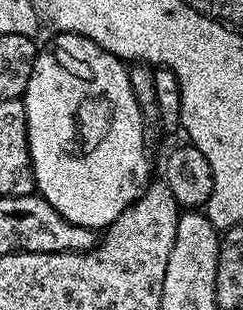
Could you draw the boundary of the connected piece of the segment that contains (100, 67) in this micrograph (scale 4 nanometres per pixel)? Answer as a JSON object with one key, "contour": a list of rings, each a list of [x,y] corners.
{"contour":[[[58,32],[53,36],[55,38],[46,47],[43,45],[38,51],[34,67],[32,68],[32,76],[28,80],[28,88],[24,95],[26,131],[28,132],[30,163],[34,169],[34,184],[37,193],[52,208],[56,208],[56,212],[60,212],[60,216],[64,216],[64,220],[68,220],[72,224],[80,224],[84,228],[101,231],[103,228],[112,225],[144,193],[146,187],[152,181],[152,175],[150,175],[150,158],[146,155],[146,133],[148,133],[148,130],[143,123],[140,108],[136,104],[136,96],[132,96],[130,72],[124,65],[123,59],[117,58],[115,54],[108,53],[104,48],[100,48],[100,44],[96,44],[79,34]]]}

